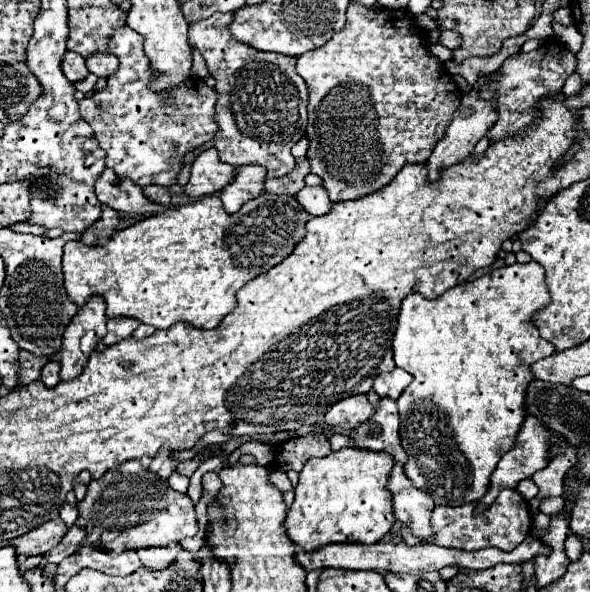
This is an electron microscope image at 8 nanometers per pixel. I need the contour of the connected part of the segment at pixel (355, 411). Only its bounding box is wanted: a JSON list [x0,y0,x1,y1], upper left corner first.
[324,395,374,429]

